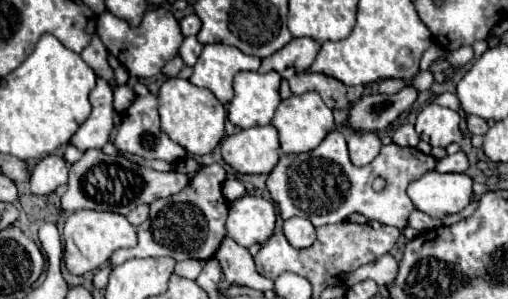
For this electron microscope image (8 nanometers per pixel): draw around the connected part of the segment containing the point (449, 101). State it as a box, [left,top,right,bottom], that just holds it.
[434,93,460,111]

